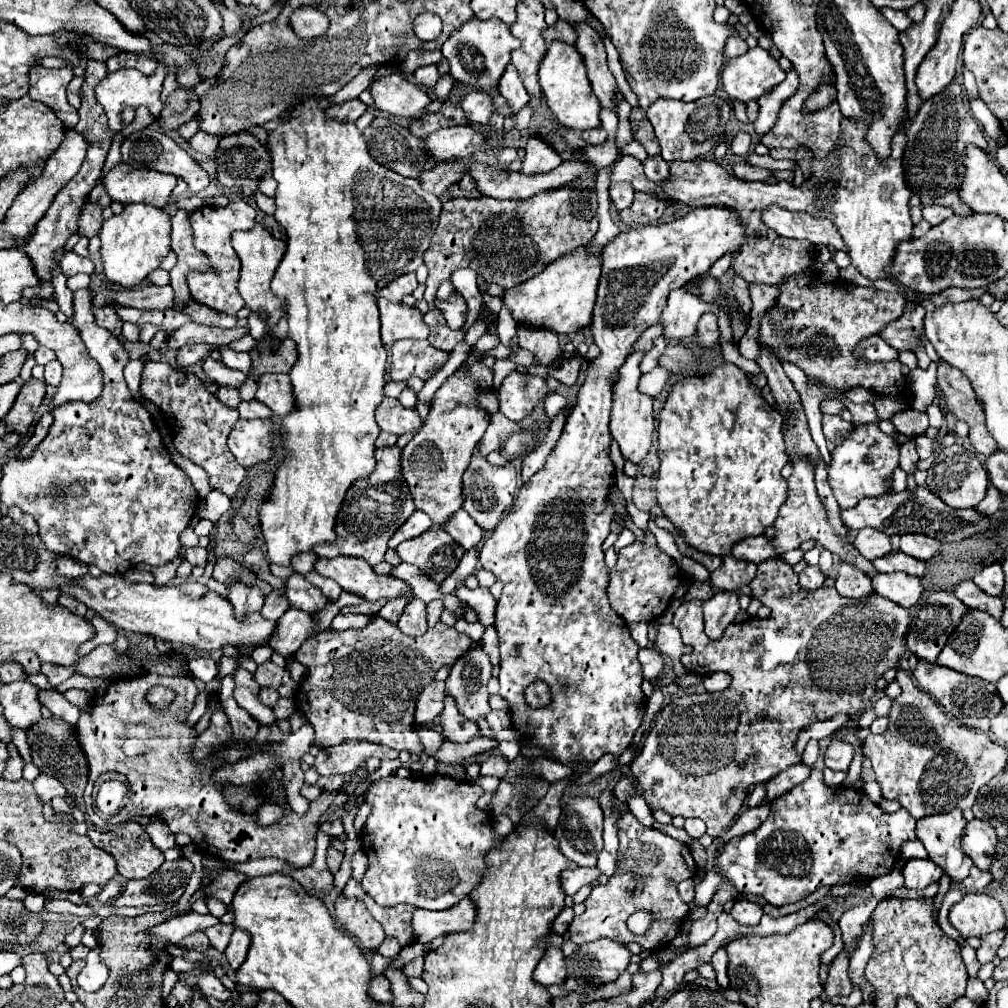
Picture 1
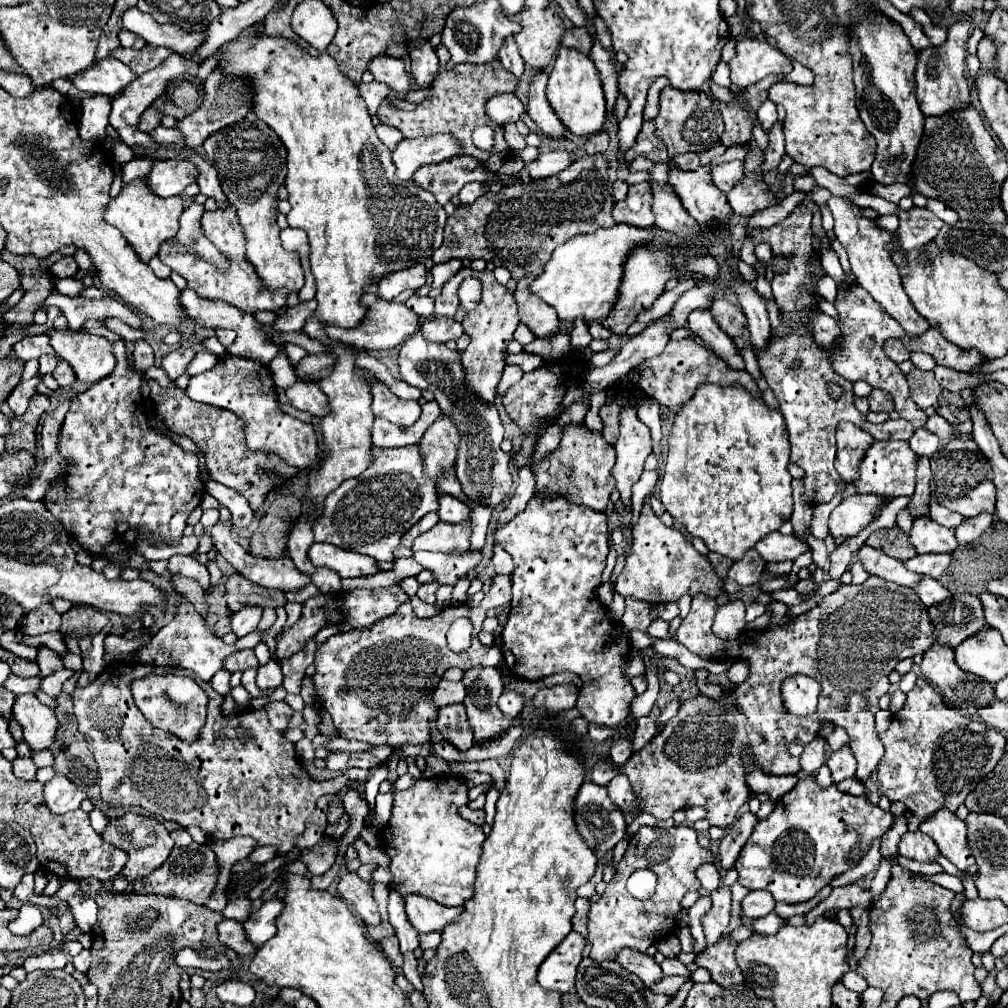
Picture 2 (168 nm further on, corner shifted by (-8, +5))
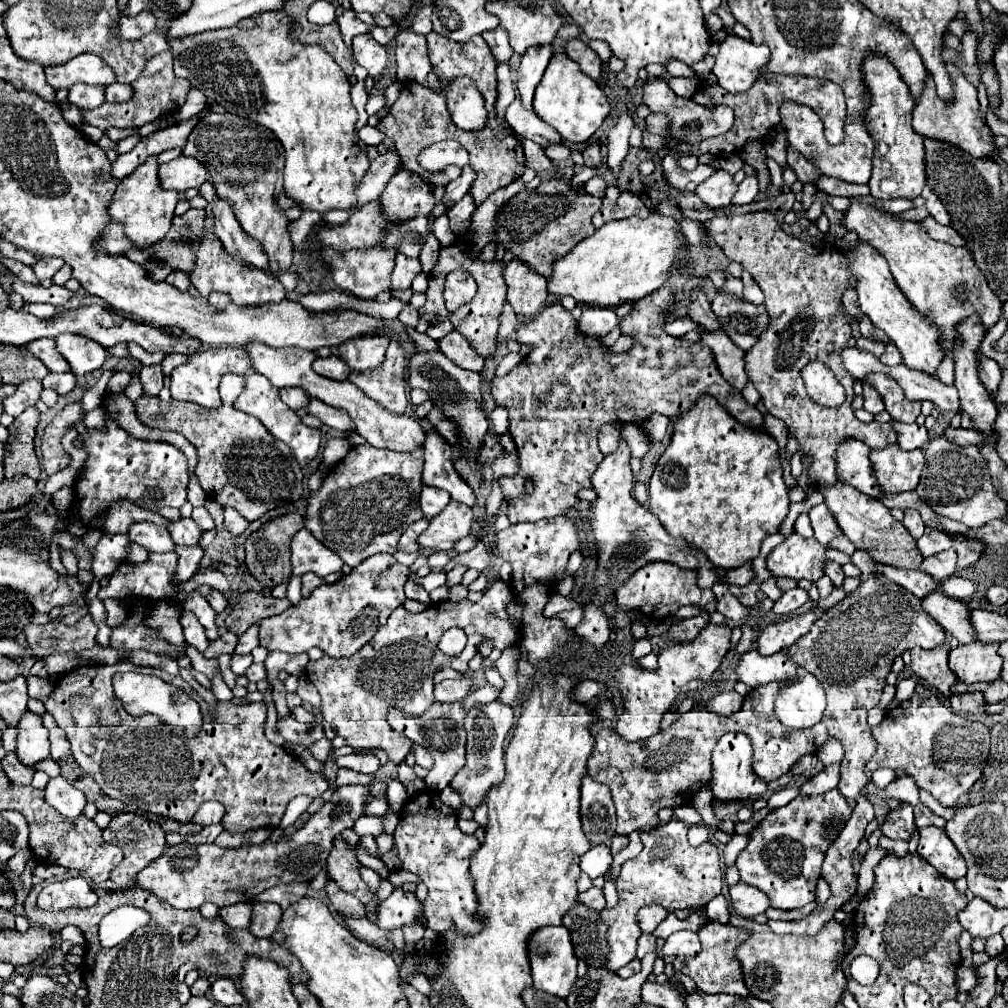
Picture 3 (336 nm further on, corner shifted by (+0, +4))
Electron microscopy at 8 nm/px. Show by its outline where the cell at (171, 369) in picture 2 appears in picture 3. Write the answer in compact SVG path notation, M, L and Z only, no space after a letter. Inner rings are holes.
M160 365L142 367L142 371L140 371L140 383L142 383L146 395L158 397L160 389L164 387L162 381L164 381L164 375L162 375L162 367L160 367Z

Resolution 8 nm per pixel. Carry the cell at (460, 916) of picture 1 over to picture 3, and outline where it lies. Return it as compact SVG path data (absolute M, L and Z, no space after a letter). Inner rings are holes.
M396 887L388 899L376 903L376 925L380 929L400 929L414 923L420 911L422 903L416 895Z

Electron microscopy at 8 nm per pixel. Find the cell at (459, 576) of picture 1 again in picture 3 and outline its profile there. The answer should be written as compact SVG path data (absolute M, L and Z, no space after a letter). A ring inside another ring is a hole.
M428 429L426 433L426 445L424 445L424 485L428 487L440 487L450 493L452 499L466 503L474 507L476 497L462 481L462 477L456 473L452 465L452 445L444 441L434 429Z

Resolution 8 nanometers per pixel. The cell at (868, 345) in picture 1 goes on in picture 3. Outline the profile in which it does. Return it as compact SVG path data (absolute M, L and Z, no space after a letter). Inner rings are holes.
M888 343L888 345L886 345L886 351L880 355L880 361L882 361L884 365L890 365L890 367L900 365L900 363L902 363L902 357L900 357L900 351L896 349L896 345Z

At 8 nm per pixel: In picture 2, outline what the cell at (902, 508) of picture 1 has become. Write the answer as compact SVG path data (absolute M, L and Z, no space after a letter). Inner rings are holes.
M854 494L854 496L842 500L842 504L838 508L834 508L830 514L830 520L828 520L830 534L834 538L856 536L860 530L864 530L878 516L878 512L888 502L890 500L876 496L876 494L868 494L868 496Z

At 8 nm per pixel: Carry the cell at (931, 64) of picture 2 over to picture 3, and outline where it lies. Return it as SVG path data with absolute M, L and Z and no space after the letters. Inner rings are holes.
M948 65L948 71L952 75L952 85L954 85L954 99L950 103L944 103L934 89L932 79L926 79L926 89L920 97L920 101L916 101L914 113L912 113L912 127L918 135L928 137L928 139L936 139L936 141L948 141L952 145L956 145L962 151L968 151L968 155L980 159L980 157L988 157L992 159L998 151L998 147L994 145L994 135L990 131L990 127L986 127L986 123L980 117L980 103L976 97L976 87L966 81L964 75L960 75L960 71L954 65Z

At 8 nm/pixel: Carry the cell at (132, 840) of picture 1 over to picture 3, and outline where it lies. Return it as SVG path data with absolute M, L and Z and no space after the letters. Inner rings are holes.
M120 813L112 819L112 823L104 829L104 841L106 843L114 843L124 851L124 859L122 863L110 873L110 879L118 885L118 887L130 887L134 883L136 873L140 873L140 869L144 869L150 861L154 861L156 857L162 855L164 849L164 831L156 821L150 821L142 815L134 815L134 813Z

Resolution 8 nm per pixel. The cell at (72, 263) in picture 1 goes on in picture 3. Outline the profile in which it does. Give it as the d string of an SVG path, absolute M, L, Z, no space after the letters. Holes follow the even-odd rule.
M44 257L38 263L32 265L32 271L36 273L38 279L48 279L54 277L54 273L64 265L64 261L60 261L58 257Z

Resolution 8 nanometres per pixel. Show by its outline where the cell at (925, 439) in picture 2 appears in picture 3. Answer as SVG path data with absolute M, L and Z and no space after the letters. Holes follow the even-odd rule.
M890 421L892 429L896 431L898 435L898 445L900 449L904 451L912 451L912 449L924 449L928 445L928 431L926 427L922 425L916 425L916 423L898 423L898 421Z

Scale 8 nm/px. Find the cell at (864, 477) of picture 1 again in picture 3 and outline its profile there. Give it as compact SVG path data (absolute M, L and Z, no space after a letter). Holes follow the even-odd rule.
M890 445L884 451L870 451L870 459L884 493L904 493L916 489L926 465L922 449L902 451L898 445Z

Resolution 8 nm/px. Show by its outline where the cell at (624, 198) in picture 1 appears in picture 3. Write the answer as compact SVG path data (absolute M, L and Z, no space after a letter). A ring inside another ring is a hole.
M592 177L590 181L586 181L584 189L586 189L586 193L590 193L590 195L604 197L604 191L606 191L606 181L604 181L602 177Z

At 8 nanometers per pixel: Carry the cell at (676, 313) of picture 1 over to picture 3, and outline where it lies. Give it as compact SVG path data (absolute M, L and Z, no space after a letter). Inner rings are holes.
M702 331L700 341L712 349L724 379L734 389L742 391L748 383L748 375L744 369L744 351L736 343L732 343L722 331Z

